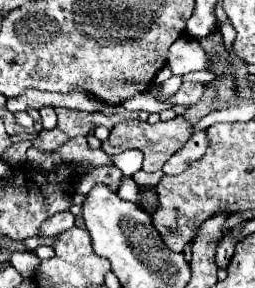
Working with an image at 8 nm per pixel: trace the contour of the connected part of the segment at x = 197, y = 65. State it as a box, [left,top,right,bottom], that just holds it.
[167,35,207,75]

